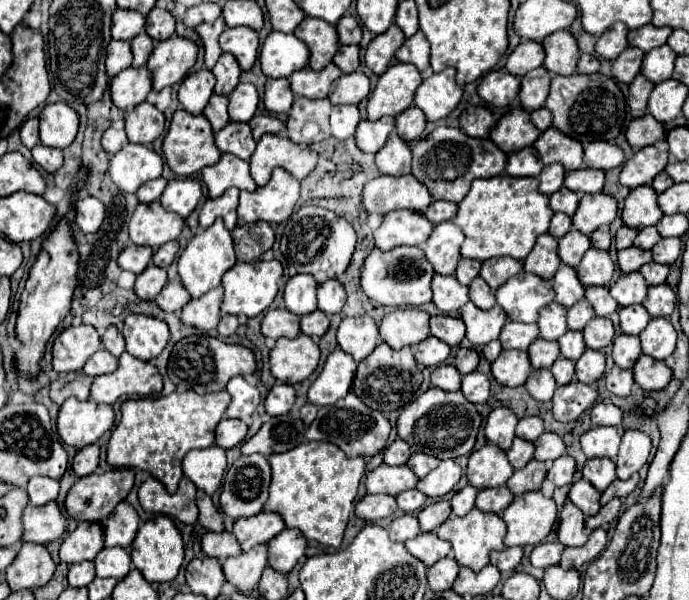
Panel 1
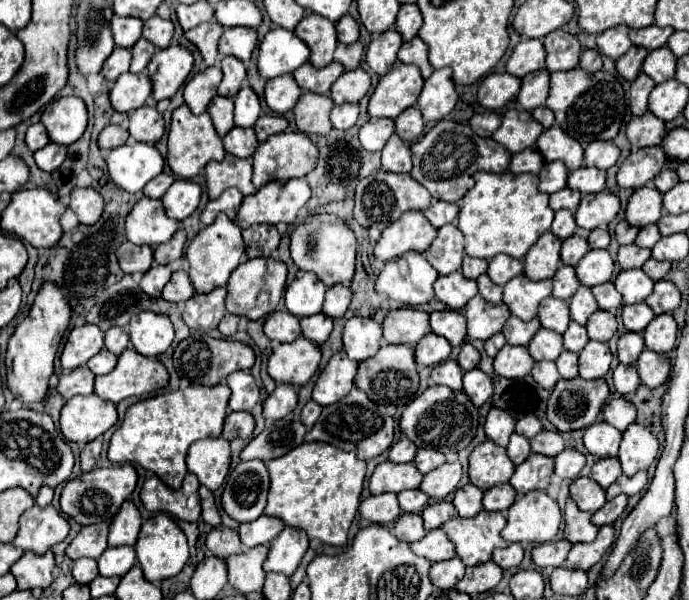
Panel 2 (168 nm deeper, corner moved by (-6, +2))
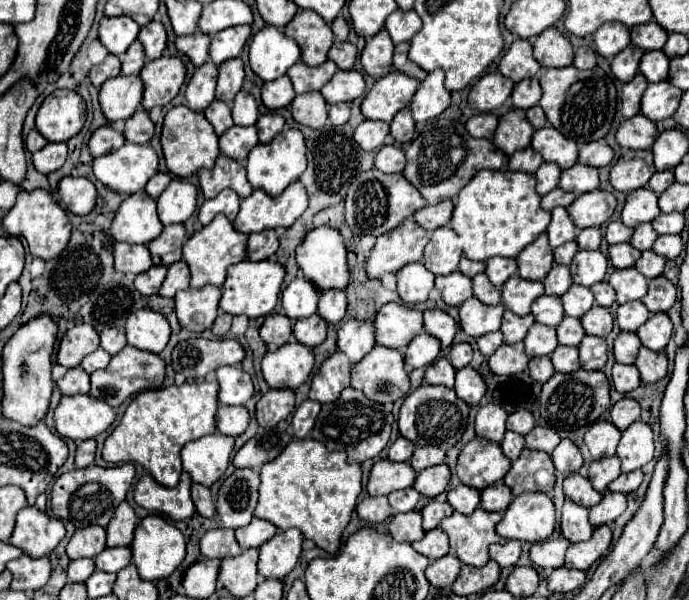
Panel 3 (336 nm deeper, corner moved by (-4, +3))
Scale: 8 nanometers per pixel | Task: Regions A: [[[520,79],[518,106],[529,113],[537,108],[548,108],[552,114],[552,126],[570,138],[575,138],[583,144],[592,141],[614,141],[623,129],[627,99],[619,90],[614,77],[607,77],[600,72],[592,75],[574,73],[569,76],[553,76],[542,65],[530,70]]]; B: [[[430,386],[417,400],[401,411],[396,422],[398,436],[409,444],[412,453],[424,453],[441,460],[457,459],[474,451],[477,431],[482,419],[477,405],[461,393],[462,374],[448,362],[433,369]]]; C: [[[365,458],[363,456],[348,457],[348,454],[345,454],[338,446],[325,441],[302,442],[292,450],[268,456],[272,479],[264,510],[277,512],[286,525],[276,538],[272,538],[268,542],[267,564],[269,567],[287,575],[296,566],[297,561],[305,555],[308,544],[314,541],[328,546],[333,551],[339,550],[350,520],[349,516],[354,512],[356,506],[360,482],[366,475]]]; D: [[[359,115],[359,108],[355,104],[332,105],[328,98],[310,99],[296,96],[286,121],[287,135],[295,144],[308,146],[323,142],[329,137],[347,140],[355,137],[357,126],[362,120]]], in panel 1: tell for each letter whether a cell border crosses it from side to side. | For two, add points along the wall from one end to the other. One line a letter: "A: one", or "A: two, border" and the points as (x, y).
A: two, border (553, 76), (550, 79), (549, 92), (544, 101), (544, 106)
B: two, border (431, 387), (440, 387), (447, 391), (459, 391)
C: two, border (286, 527), (296, 527), (310, 542)
D: two, border (332, 105), (329, 114), (329, 128), (332, 136)

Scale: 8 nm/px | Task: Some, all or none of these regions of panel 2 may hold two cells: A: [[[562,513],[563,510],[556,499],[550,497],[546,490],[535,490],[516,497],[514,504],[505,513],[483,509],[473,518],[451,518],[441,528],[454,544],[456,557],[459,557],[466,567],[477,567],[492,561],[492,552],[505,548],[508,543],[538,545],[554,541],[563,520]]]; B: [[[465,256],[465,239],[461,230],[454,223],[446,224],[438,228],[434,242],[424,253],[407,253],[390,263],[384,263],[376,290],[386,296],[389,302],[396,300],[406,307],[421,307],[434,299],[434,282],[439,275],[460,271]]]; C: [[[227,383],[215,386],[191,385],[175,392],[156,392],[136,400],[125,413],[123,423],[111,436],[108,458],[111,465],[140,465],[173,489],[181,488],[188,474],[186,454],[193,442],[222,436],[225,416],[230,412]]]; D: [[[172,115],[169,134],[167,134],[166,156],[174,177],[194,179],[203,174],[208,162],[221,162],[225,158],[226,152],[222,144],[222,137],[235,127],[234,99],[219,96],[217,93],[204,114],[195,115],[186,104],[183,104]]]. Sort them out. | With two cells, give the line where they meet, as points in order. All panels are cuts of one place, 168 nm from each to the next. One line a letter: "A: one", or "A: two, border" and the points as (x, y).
A: two, border (505, 513), (505, 525), (500, 530), (500, 535), (508, 542)
B: two, border (424, 253), (424, 258), (440, 274)
C: one
D: two, border (206, 112), (210, 115), (214, 130), (221, 137)

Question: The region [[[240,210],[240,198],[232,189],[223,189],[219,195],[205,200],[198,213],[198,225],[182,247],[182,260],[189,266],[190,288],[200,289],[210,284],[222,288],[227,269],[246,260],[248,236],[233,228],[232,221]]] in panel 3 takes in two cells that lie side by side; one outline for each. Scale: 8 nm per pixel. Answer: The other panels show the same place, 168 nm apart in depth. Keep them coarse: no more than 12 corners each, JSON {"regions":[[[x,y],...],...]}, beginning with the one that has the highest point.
{"regions":[[[232,189],[205,200],[198,225],[210,223],[217,214],[233,221],[240,210],[240,198]],[[224,214],[182,247],[190,288],[222,288],[248,236]]]}

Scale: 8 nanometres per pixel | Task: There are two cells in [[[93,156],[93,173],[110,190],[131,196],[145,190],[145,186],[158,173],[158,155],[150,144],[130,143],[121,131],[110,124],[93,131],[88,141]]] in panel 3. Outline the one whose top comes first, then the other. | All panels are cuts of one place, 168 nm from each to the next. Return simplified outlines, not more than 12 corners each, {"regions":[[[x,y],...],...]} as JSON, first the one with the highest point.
{"regions":[[[108,124],[93,131],[88,141],[97,158],[119,150],[126,140]],[[126,143],[94,158],[93,173],[131,196],[158,173],[150,144]]]}

